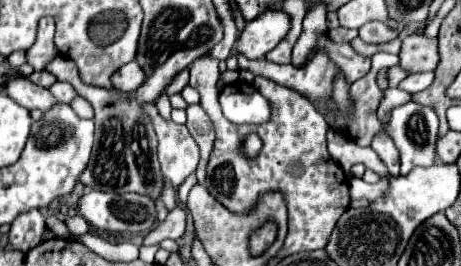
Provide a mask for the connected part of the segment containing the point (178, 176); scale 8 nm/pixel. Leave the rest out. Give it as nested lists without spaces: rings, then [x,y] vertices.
[[[145,104],[145,110],[149,112],[159,138],[161,172],[173,184],[173,188],[179,188],[183,180],[197,168],[199,146],[191,138],[187,126],[165,122],[155,104]]]

